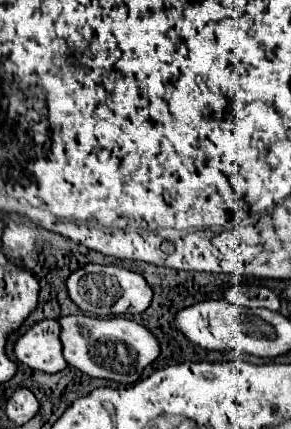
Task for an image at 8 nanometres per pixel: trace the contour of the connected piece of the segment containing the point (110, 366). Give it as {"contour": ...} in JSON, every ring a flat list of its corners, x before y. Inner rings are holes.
{"contour":[[85,314,63,316,61,324,61,344,63,356,69,366,81,370,91,378,103,378,119,384,135,384,141,372,159,356,161,348,157,338,139,322,129,318,91,318]]}

